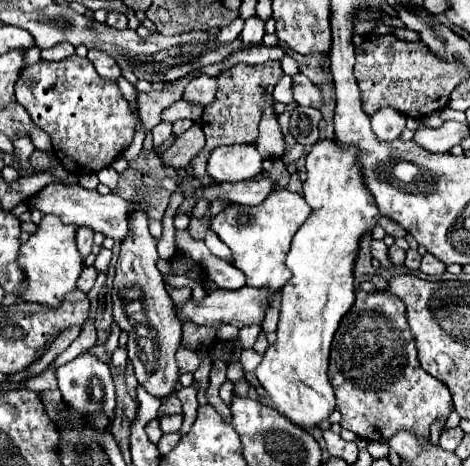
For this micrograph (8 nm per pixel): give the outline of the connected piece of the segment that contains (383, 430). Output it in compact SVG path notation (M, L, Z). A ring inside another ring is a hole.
M356 292L352 310L342 318L334 334L330 352L330 380L336 392L336 410L342 414L342 428L356 432L366 440L388 440L398 430L412 430L420 438L430 436L430 424L436 418L448 418L452 396L448 388L432 378L416 358L416 342L412 340L404 318L404 304L390 292ZM360 314L374 314L374 326L352 326Z

